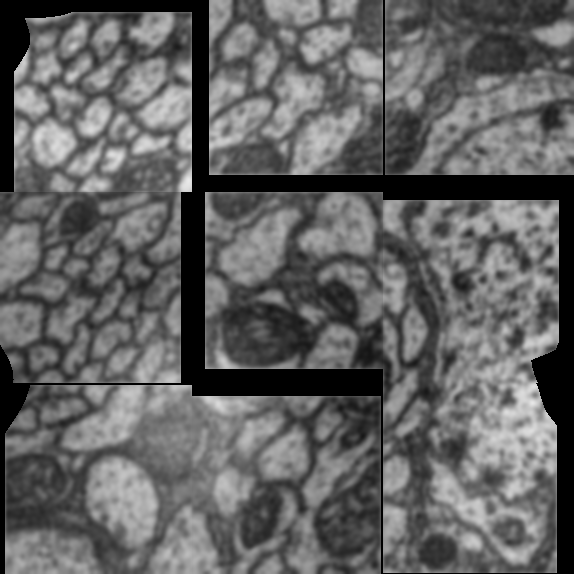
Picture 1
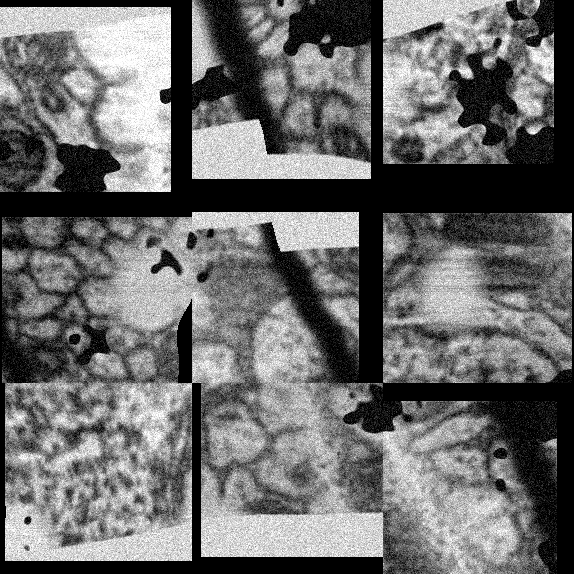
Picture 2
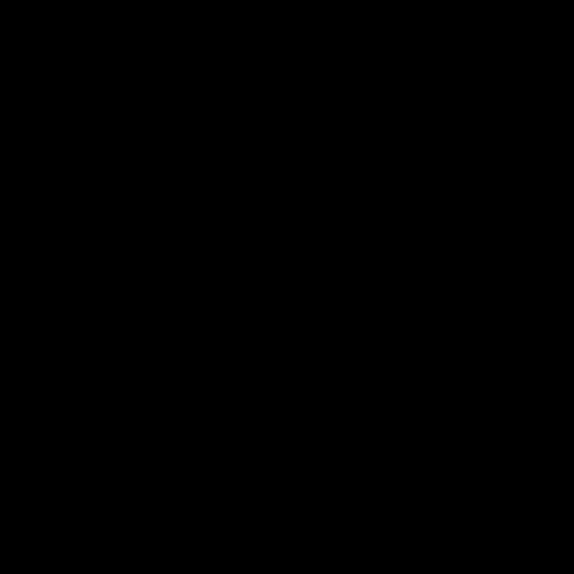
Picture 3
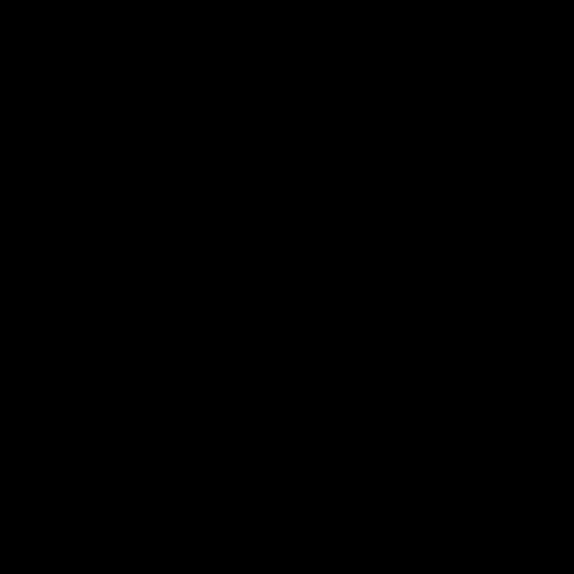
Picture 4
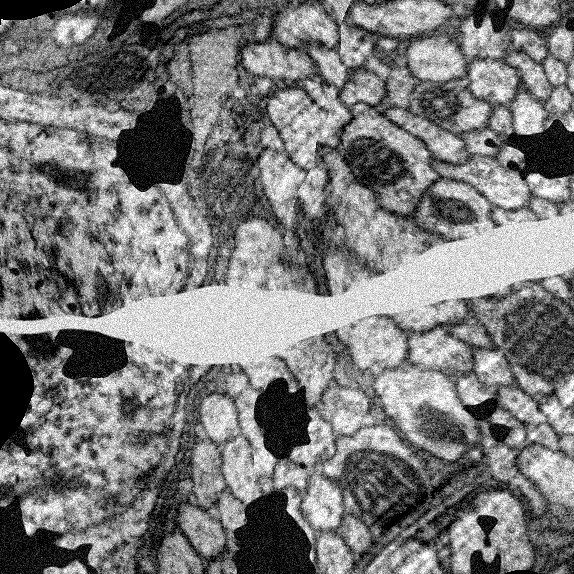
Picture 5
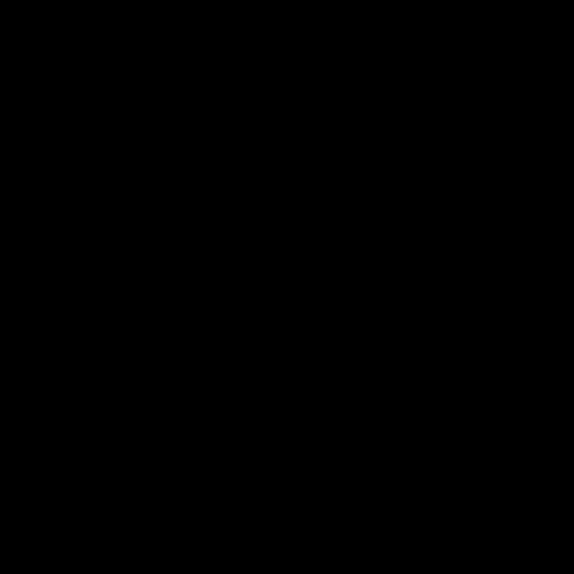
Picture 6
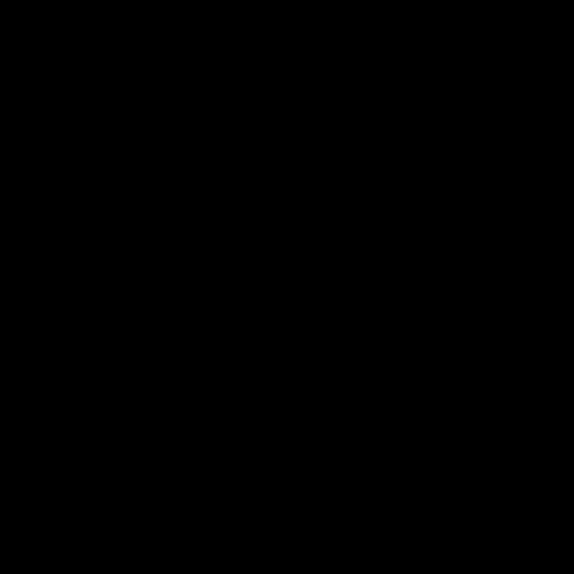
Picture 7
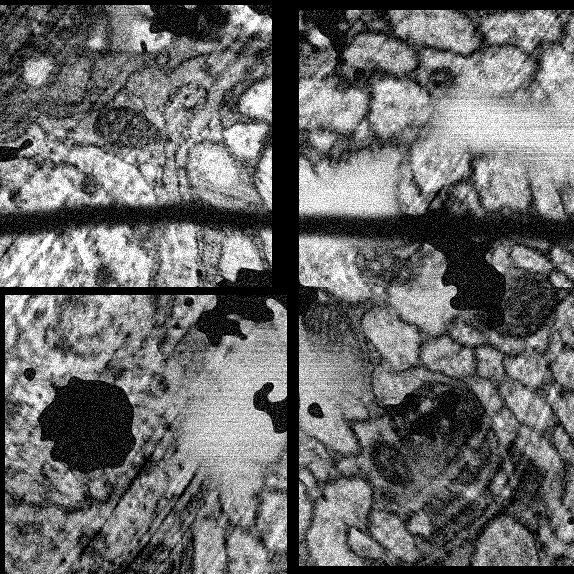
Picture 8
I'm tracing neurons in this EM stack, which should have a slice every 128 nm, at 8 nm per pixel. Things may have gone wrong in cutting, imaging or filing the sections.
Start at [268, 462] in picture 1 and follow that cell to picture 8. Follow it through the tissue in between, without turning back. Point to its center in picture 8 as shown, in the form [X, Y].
[347, 499]

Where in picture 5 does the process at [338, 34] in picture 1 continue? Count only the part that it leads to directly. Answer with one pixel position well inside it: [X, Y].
[349, 45]

